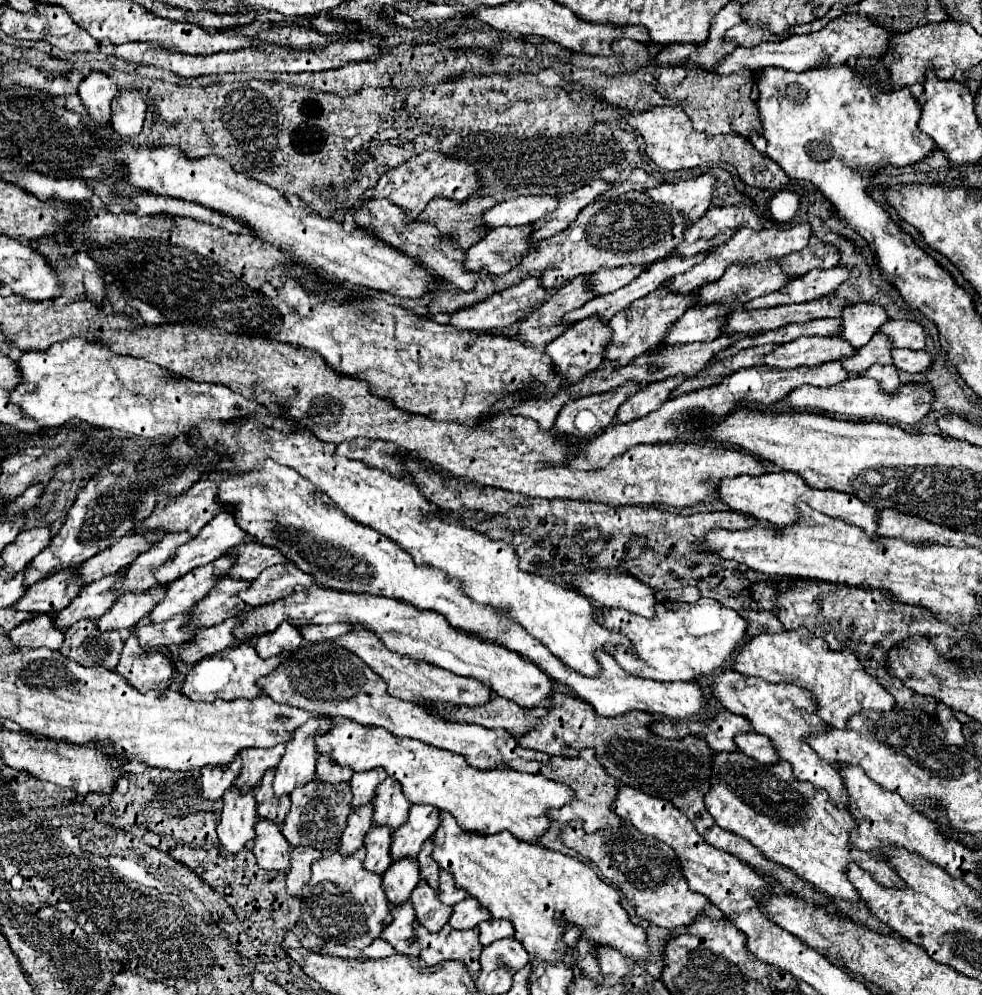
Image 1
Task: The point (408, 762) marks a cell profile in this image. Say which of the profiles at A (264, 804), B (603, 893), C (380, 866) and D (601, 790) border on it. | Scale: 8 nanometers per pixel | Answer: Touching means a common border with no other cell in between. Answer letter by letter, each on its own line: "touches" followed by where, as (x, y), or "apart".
A: apart
B: touches (487, 834)
C: apart
D: touches (551, 780)

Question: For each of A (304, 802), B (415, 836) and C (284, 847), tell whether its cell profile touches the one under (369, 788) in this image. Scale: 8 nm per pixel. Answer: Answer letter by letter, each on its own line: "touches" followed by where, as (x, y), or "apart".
A: touches (352, 794)
B: apart
C: apart

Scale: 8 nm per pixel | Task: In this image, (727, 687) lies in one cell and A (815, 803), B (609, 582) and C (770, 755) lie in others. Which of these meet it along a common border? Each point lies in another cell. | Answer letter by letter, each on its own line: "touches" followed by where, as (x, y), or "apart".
A: touches (812, 785)
B: apart
C: touches (771, 742)

